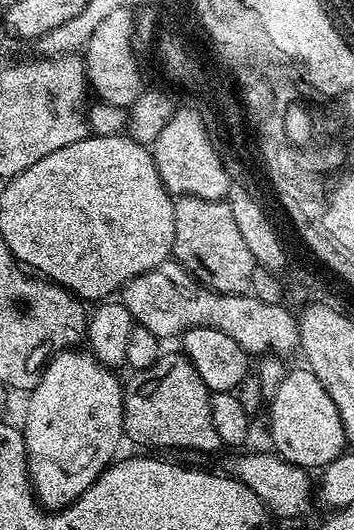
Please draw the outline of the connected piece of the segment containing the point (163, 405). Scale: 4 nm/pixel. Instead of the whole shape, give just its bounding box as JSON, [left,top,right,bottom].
[124,353,223,451]

